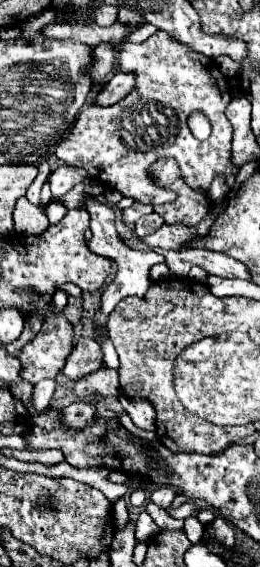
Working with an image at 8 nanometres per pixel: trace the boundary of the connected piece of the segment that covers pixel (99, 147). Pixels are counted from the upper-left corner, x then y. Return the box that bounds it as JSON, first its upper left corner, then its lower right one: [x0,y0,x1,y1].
[55,31,239,205]

